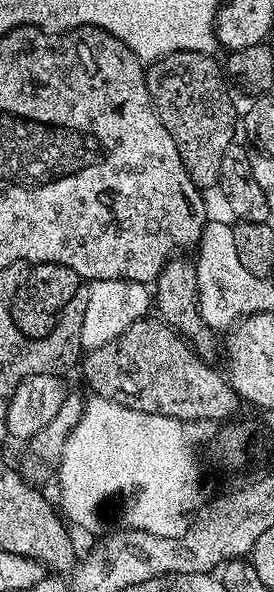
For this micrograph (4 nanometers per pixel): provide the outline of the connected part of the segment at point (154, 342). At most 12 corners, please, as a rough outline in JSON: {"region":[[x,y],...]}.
{"region":[[161,317],[81,359],[97,397],[207,423],[240,407]]}

